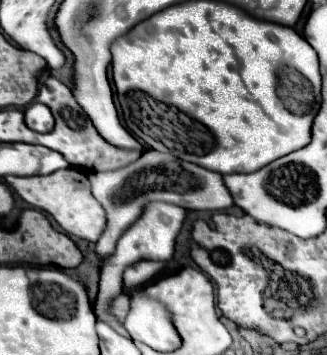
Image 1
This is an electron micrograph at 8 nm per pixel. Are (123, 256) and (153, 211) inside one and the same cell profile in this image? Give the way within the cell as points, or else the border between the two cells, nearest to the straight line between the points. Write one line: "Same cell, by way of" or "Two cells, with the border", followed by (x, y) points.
Same cell, by way of (127, 250)

